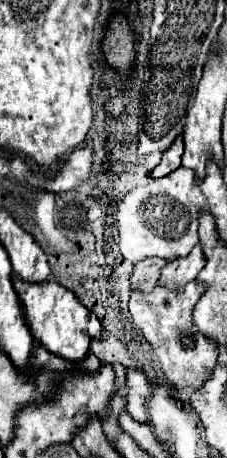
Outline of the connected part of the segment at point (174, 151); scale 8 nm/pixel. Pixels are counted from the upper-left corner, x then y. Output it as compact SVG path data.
M181 135L173 141L173 145L163 153L161 163L151 171L151 177L163 177L171 171L175 171L177 167L181 167L181 153L183 153L183 139Z

